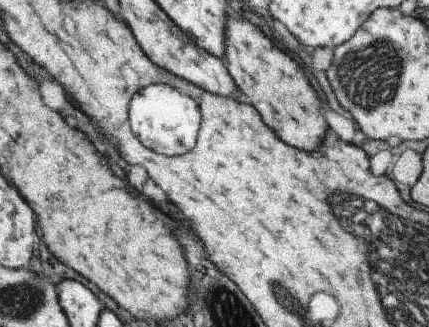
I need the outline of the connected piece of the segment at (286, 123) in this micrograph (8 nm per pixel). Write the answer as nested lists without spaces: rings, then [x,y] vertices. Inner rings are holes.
[[[228,16],[225,38],[226,56],[223,62],[239,90],[249,98],[251,106],[263,114],[261,118],[265,124],[275,130],[283,142],[299,150],[319,150],[331,130],[321,111],[321,100],[301,66],[273,44],[259,27],[243,18],[238,22]]]

